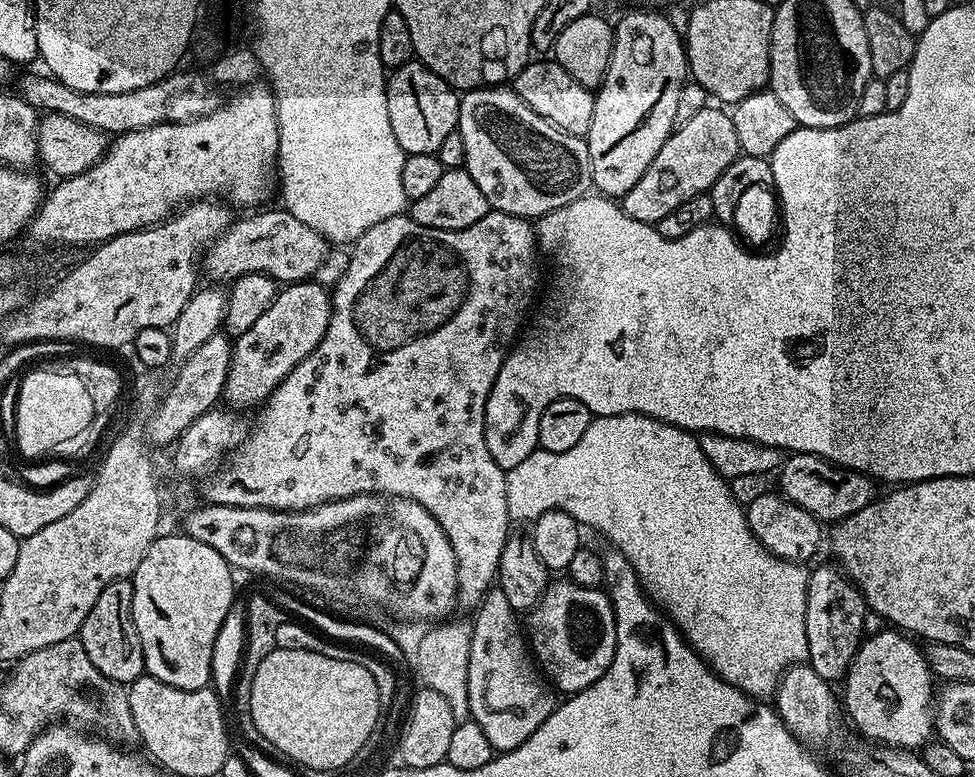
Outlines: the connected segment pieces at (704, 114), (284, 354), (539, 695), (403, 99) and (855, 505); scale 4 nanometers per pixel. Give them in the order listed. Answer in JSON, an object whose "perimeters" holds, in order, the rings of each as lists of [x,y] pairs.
{"perimeters":[[[[709,106],[698,110],[698,114],[690,118],[690,122],[679,125],[673,131],[662,146],[662,150],[658,150],[658,158],[650,162],[646,174],[642,174],[642,178],[638,178],[638,183],[624,195],[622,198],[624,213],[638,222],[655,226],[662,218],[666,218],[666,214],[678,210],[682,202],[690,202],[690,198],[703,192],[711,193],[714,182],[722,178],[722,170],[726,170],[726,166],[730,166],[730,162],[737,160],[740,155],[742,153],[738,146],[738,134],[734,131],[731,115],[720,106]]],[[[311,279],[281,287],[277,291],[274,302],[270,302],[270,307],[258,317],[258,322],[254,322],[254,326],[250,326],[250,330],[246,330],[246,334],[235,337],[230,368],[224,382],[223,399],[229,400],[229,402],[227,401],[229,405],[263,405],[271,392],[280,385],[282,378],[286,378],[286,374],[290,374],[290,370],[294,370],[294,366],[298,366],[298,362],[302,362],[302,358],[309,356],[314,350],[314,346],[318,346],[318,342],[322,342],[322,338],[330,326],[331,317],[332,297],[325,285],[317,284],[315,279]]],[[[499,586],[484,595],[484,601],[475,609],[472,620],[472,641],[470,642],[470,670],[468,689],[470,690],[469,717],[482,726],[482,731],[497,752],[509,752],[555,710],[558,700],[552,697],[553,689],[542,675],[530,649],[518,613],[506,602]]],[[[413,58],[400,68],[391,69],[386,80],[386,106],[390,110],[390,130],[405,154],[434,156],[444,139],[457,131],[460,122],[460,96],[434,70]]],[[[797,452],[789,455],[778,469],[779,476],[779,495],[794,502],[794,506],[802,506],[802,510],[814,514],[814,518],[821,522],[839,522],[850,518],[850,514],[858,514],[858,510],[865,508],[874,499],[874,481],[871,476],[864,476],[849,468],[840,468],[814,454]]]]}

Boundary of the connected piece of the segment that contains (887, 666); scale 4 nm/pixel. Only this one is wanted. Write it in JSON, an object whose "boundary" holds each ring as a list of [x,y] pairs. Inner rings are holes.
{"boundary":[[[881,630],[871,633],[861,643],[842,684],[844,687],[842,708],[851,727],[863,739],[869,742],[879,742],[889,748],[907,748],[909,750],[919,749],[925,742],[933,739],[934,688],[932,692],[932,680],[934,681],[934,673],[926,659],[925,649],[923,652],[919,646],[921,647],[911,635],[899,630]]]}

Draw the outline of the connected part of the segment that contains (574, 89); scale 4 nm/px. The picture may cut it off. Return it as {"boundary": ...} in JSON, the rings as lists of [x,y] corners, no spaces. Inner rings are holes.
{"boundary":[[[536,58],[525,64],[514,81],[514,90],[534,114],[546,118],[558,130],[571,136],[587,137],[590,122],[594,118],[594,102],[596,101],[593,89],[582,86],[582,82],[574,82],[562,66],[558,66],[551,58]]]}

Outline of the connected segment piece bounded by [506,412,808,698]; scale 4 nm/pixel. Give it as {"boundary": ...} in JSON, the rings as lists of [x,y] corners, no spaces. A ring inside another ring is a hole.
{"boundary":[[[631,412],[630,414],[614,414],[613,416],[597,416],[591,422],[590,426],[586,426],[586,434],[582,434],[581,440],[577,442],[575,446],[570,446],[570,450],[565,452],[546,452],[543,450],[533,450],[531,454],[524,461],[518,462],[518,466],[507,469],[506,472],[506,506],[508,507],[509,521],[516,522],[516,520],[525,520],[525,522],[531,522],[537,520],[542,514],[546,514],[546,510],[554,510],[555,508],[562,508],[564,511],[569,512],[572,517],[580,523],[581,526],[587,526],[588,524],[592,528],[597,528],[606,539],[609,540],[611,547],[615,551],[621,552],[625,558],[630,562],[630,566],[636,572],[636,577],[640,579],[640,585],[644,587],[644,591],[648,593],[648,599],[661,609],[665,616],[676,625],[676,629],[684,636],[684,641],[687,642],[690,647],[698,653],[703,660],[709,664],[716,672],[717,676],[721,676],[726,682],[730,682],[730,686],[734,686],[738,690],[742,690],[748,696],[753,698],[768,698],[775,693],[780,676],[787,670],[792,664],[798,664],[807,661],[808,647],[806,646],[806,634],[804,633],[804,615],[806,614],[806,586],[808,585],[808,572],[806,571],[804,564],[795,564],[789,560],[783,560],[777,556],[772,555],[771,552],[766,550],[766,546],[762,546],[762,542],[758,542],[758,538],[754,538],[754,534],[750,530],[748,525],[748,514],[745,505],[739,504],[734,498],[734,494],[730,494],[728,489],[728,481],[724,477],[718,474],[718,470],[714,470],[714,466],[710,466],[710,462],[706,458],[706,454],[702,454],[702,446],[699,439],[693,433],[686,431],[685,428],[679,428],[678,426],[670,426],[666,422],[661,420],[655,420],[649,416],[643,416],[637,412]],[[676,444],[676,453],[673,454],[670,449]]]}

